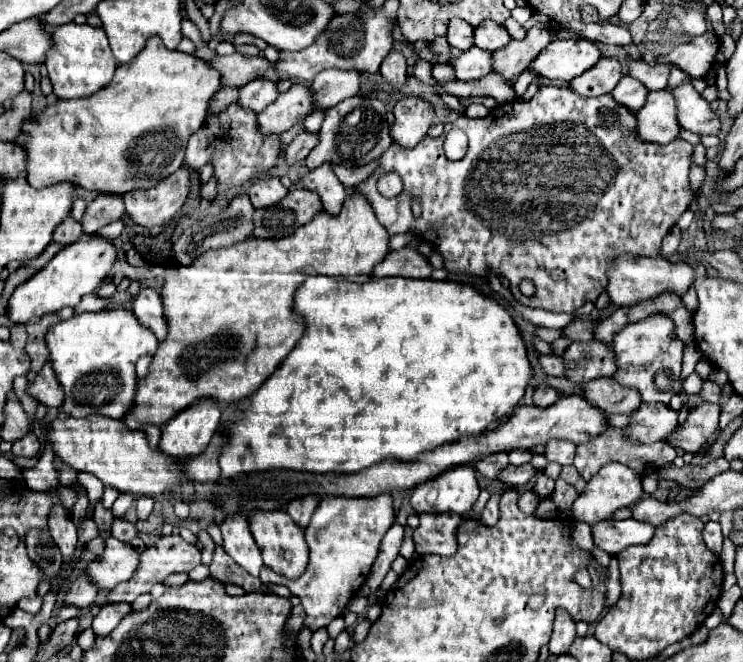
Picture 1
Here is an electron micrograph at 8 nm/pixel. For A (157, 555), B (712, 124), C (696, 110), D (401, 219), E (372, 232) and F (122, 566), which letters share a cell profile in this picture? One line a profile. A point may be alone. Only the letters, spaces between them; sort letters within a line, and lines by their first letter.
A
B C
D
E
F

